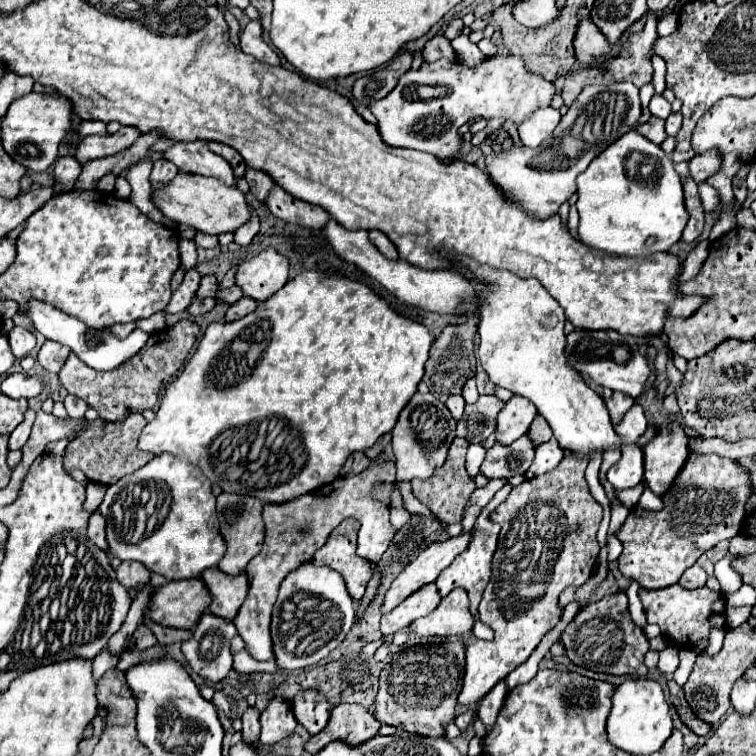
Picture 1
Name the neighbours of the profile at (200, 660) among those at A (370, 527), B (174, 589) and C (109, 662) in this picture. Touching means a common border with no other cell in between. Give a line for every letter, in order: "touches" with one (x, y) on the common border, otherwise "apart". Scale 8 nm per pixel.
A: touches (236, 627)
B: touches (200, 618)
C: apart

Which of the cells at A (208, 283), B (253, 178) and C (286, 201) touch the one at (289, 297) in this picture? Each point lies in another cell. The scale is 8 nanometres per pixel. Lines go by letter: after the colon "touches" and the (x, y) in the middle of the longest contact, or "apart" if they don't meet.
A: apart
B: apart
C: apart

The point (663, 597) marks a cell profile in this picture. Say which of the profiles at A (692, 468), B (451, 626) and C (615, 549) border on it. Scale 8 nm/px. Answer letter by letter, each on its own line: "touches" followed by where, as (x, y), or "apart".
A: touches (658, 588)
B: apart
C: apart

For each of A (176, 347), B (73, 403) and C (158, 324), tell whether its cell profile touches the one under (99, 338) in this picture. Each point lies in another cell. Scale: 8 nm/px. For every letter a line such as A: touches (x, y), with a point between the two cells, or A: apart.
A: touches (109, 369)
B: apart
C: touches (143, 330)

